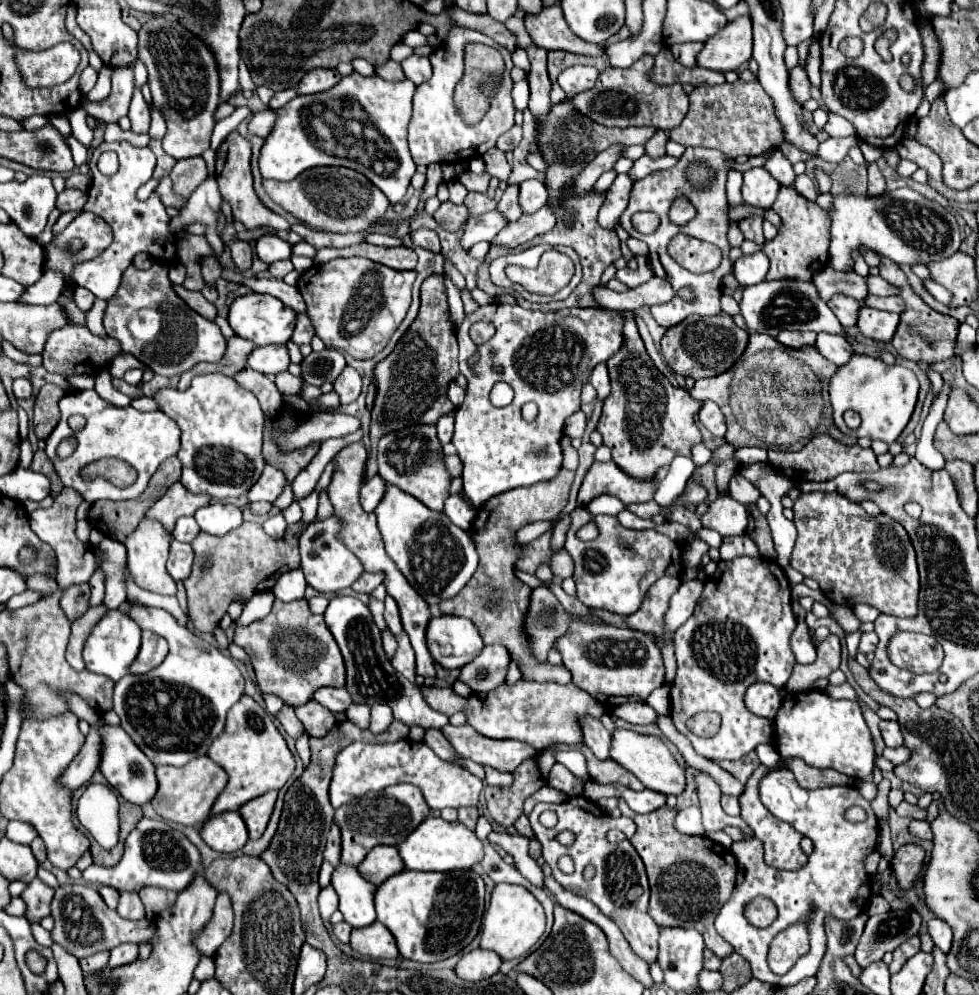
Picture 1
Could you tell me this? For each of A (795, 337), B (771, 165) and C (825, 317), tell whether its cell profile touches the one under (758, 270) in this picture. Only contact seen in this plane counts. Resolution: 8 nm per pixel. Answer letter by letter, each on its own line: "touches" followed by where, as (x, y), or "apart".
A: apart
B: apart
C: touches (756, 283)

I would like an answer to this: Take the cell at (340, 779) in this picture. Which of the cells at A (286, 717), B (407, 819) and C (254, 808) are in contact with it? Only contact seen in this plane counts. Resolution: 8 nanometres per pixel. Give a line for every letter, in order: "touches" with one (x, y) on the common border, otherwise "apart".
A: apart
B: touches (385, 788)
C: apart

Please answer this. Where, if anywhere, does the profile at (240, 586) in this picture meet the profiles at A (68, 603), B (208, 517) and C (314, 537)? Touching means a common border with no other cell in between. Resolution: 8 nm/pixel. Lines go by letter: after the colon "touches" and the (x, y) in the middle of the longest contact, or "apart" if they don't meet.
A: apart
B: touches (220, 534)
C: touches (298, 549)

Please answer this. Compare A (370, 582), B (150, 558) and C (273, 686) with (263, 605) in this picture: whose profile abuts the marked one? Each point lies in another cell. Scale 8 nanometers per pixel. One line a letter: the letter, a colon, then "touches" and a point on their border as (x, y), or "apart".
A: apart
B: apart
C: touches (259, 618)

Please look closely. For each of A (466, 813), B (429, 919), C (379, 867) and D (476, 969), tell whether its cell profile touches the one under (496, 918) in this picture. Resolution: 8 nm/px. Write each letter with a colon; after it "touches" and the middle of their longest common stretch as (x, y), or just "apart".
A: apart
B: touches (481, 919)
C: apart
D: touches (492, 951)

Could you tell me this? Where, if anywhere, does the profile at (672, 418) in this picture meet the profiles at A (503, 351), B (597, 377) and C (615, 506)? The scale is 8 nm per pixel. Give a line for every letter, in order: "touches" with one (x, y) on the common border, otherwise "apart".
A: touches (622, 341)
B: touches (609, 381)
C: apart

